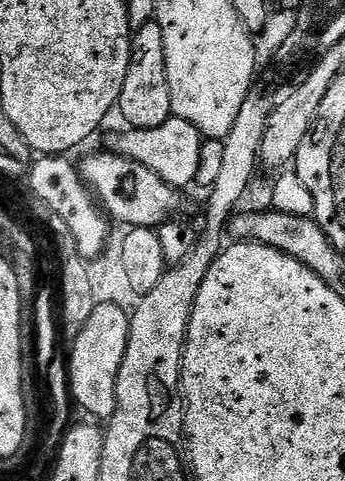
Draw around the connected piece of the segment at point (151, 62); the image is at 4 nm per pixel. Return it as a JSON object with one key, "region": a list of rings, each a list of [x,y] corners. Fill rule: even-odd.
{"region":[[[149,22],[133,29],[130,38],[128,78],[124,78],[124,90],[120,90],[117,105],[131,128],[155,128],[164,126],[164,122],[172,119],[172,94],[168,90],[168,70],[164,62],[164,34],[160,34],[160,26],[157,22]]]}

